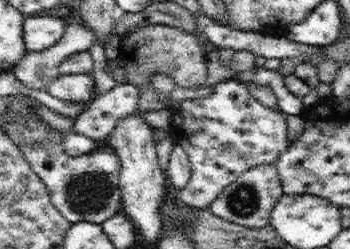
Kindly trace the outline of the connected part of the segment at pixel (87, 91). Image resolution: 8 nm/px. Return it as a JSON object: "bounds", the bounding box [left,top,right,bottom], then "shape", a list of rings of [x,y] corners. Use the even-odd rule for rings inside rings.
{"bounds":[47,74,95,103],"shape":[[[60,74],[47,86],[47,91],[68,103],[93,101],[95,78],[93,74]]]}

